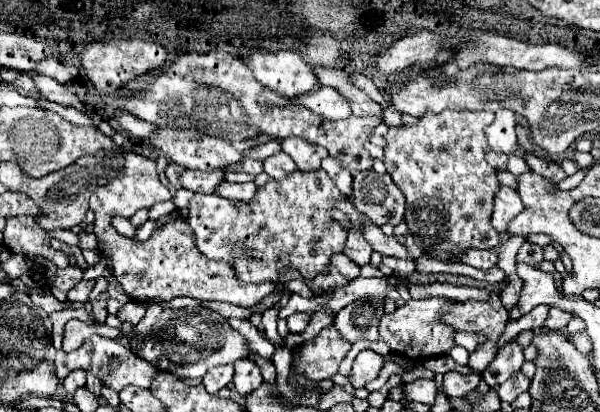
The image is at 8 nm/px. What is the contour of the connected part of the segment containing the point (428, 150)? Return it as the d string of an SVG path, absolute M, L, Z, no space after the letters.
M452 112L428 114L418 120L418 124L390 128L386 138L386 168L394 184L406 196L406 214L408 232L414 236L416 244L424 252L436 252L436 260L450 262L452 258L464 254L466 250L492 250L500 242L500 234L490 224L490 214L494 208L494 194L500 182L496 180L496 170L488 166L484 150L488 148L484 126L494 120L492 112Z

